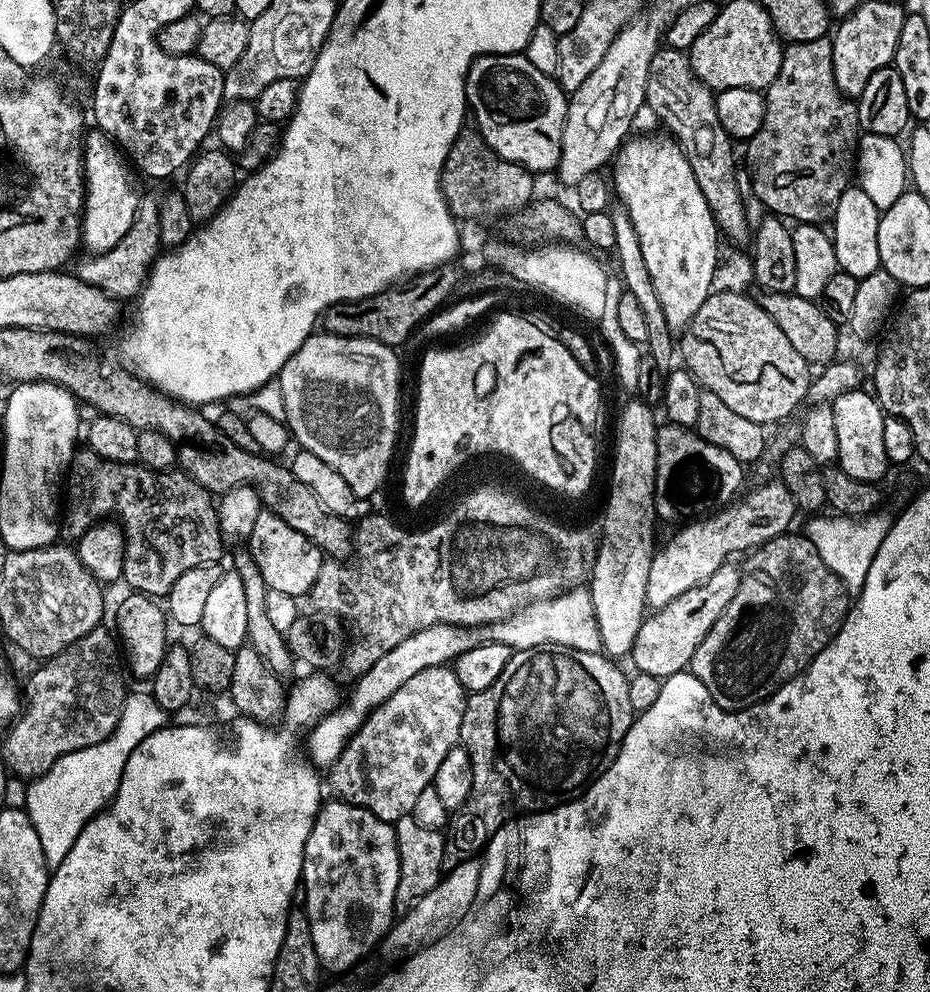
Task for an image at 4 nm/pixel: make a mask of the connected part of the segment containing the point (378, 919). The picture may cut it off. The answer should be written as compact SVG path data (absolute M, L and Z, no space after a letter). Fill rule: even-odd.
M333 799L333 804L325 803L316 815L310 838L304 847L304 870L302 873L302 907L308 913L312 945L321 965L332 972L344 972L352 968L368 951L375 949L388 935L394 923L396 891L400 877L396 830L370 810L359 808L357 804L346 804Z

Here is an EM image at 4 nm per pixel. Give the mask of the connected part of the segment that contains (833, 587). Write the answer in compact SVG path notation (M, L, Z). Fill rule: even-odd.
M785 534L775 537L756 548L747 557L747 559L749 558L748 565L743 565L738 594L734 594L734 598L730 598L730 606L726 606L726 610L722 610L722 618L718 618L718 622L714 622L714 626L710 626L710 634L706 634L706 638L702 638L698 650L694 650L690 670L712 691L712 697L718 706L729 710L739 710L748 708L751 704L759 704L761 700L767 700L769 696L773 696L784 683L792 680L799 672L807 668L814 657L836 637L836 631L843 626L844 619L848 616L850 597L847 590L844 589L844 583L838 578L838 574L834 574L834 570L830 570L830 566L826 566L826 562L822 562L822 554L818 554L818 550L814 550L814 542L807 540L803 534L792 535Z

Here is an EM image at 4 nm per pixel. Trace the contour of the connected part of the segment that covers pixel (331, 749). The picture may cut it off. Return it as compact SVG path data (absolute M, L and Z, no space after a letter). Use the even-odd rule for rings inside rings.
M573 586L556 596L548 596L544 600L534 600L531 604L525 604L523 608L517 608L513 616L507 616L505 620L499 620L487 626L457 626L455 624L435 624L426 630L418 630L410 634L394 650L382 654L370 670L363 672L355 681L356 689L352 697L344 705L333 707L325 711L311 725L308 736L308 756L317 764L320 770L327 770L342 754L342 750L348 744L349 738L362 726L362 722L373 708L390 698L402 682L410 682L414 674L418 674L427 668L438 668L455 661L461 652L470 650L481 642L505 644L508 648L519 650L521 648L543 648L545 644L557 644L574 650L586 650L587 652L600 652L600 631L598 622L594 618L594 602L591 591L584 586Z

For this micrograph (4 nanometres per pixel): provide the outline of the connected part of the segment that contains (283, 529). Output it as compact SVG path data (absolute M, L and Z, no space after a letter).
M261 510L258 518L254 518L254 530L246 538L246 548L252 553L268 589L282 590L282 594L290 594L297 598L309 595L314 578L318 578L318 570L326 559L319 548L306 546L304 536L298 534L294 526L286 526L286 522L282 522L282 518L278 518L276 512L267 510Z

